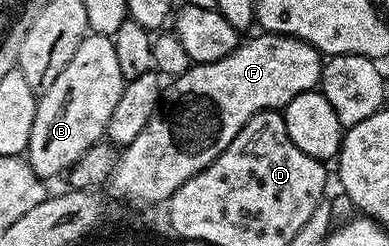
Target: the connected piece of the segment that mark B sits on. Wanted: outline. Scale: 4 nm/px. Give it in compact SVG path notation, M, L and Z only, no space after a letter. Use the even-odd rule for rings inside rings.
M86 34L79 48L75 48L75 56L67 60L67 68L59 72L51 88L40 91L37 100L27 157L40 178L49 180L52 174L64 175L87 148L98 145L106 137L111 112L115 112L115 104L119 104L119 96L123 96L126 81L115 56L112 37Z

